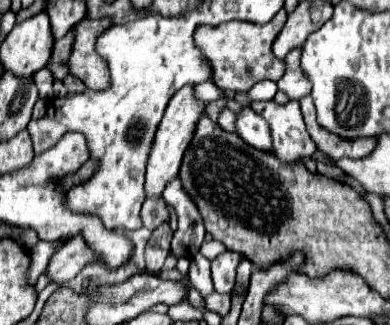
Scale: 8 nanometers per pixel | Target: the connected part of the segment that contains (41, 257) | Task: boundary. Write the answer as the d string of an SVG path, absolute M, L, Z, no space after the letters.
M38 242L30 252L32 252L32 266L30 266L30 284L36 284L38 276L46 270L52 254L58 250L60 246L52 246L52 242Z

